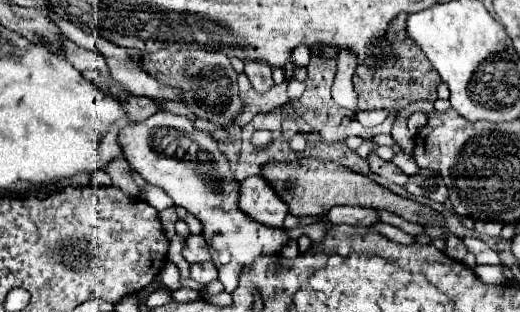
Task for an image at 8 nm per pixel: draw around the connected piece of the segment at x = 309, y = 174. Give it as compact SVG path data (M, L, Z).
M299 160L293 164L267 162L267 164L263 164L261 176L269 182L269 186L275 190L275 194L281 196L281 200L285 200L285 204L289 206L289 212L295 216L325 214L333 206L345 204L345 206L387 210L391 214L405 218L407 222L425 224L425 214L429 212L429 210L425 210L423 204L393 194L391 190L375 184L369 176L363 176L363 174L357 174L339 164L329 164L329 162L321 162L321 160Z

